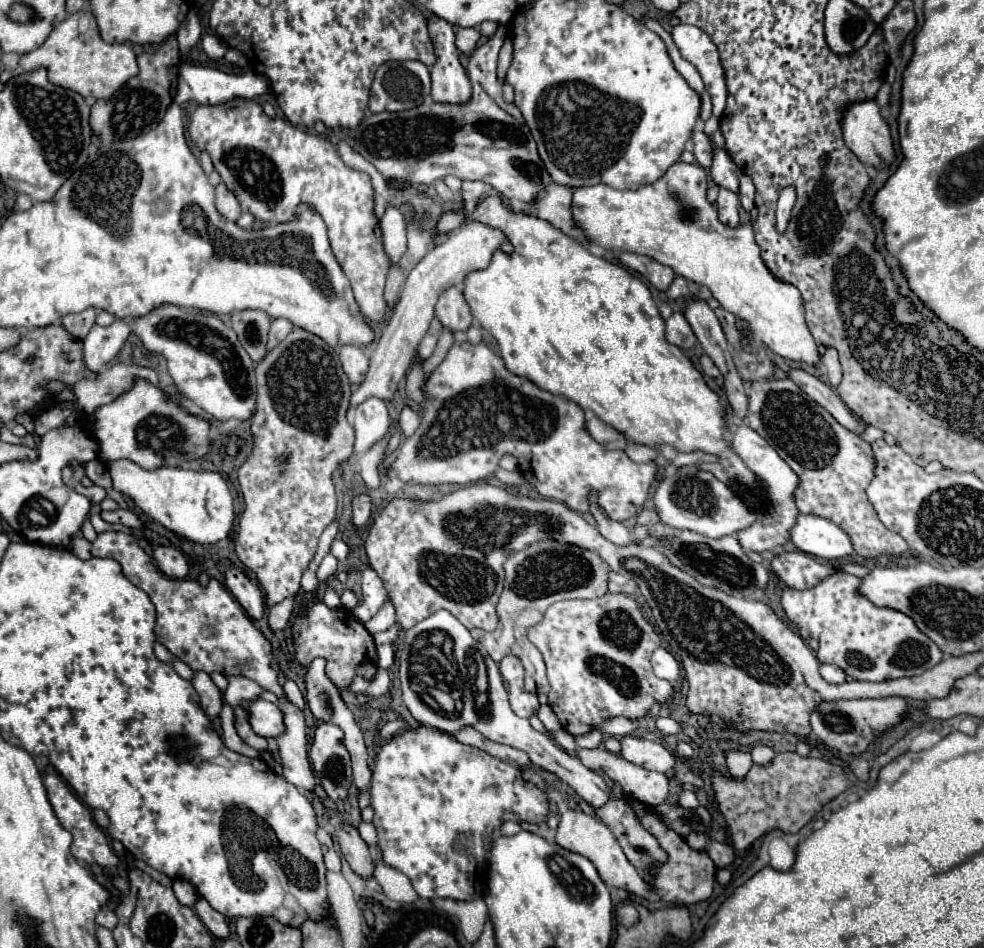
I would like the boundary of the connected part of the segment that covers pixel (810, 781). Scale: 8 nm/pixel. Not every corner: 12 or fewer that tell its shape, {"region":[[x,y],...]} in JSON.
{"region":[[777,753],[743,779],[711,771],[733,847],[797,833],[849,779]]}

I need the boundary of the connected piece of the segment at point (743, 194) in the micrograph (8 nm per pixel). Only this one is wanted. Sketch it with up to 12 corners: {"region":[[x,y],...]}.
{"region":[[747,175],[739,177],[741,205],[753,205],[755,185]]}

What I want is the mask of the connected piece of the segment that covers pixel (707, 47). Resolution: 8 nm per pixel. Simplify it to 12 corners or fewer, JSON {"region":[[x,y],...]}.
{"region":[[671,29],[681,57],[699,71],[719,117],[727,85],[719,53],[705,31]]}

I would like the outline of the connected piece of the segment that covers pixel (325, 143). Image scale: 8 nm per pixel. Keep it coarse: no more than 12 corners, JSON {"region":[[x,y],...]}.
{"region":[[253,99],[199,105],[189,137],[241,211],[323,217],[361,313],[391,261],[367,173]]}

